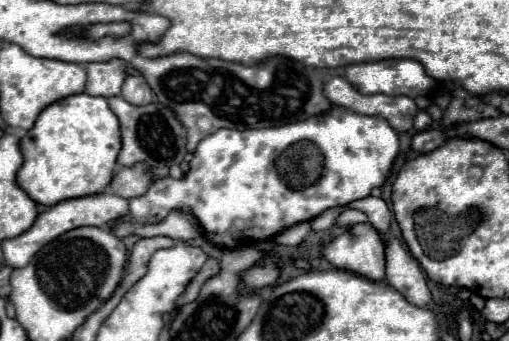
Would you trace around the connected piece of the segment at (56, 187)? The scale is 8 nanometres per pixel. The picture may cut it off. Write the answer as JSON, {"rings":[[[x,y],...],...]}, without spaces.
{"rings":[[[85,92],[75,94],[47,106],[35,126],[21,138],[25,160],[17,172],[17,184],[31,200],[43,206],[53,206],[73,196],[89,196],[89,192],[105,192],[117,168],[119,150],[121,132],[107,100]]]}

